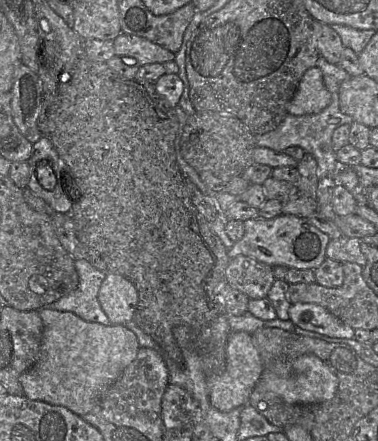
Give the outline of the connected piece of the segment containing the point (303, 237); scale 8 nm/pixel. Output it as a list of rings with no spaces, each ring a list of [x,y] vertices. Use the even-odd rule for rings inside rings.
[[[280,214],[271,219],[255,217],[243,221],[244,235],[228,249],[230,258],[244,255],[270,266],[296,269],[316,269],[326,257],[328,235],[308,222],[307,218]]]

